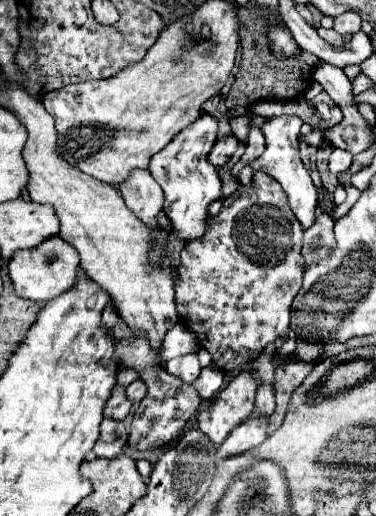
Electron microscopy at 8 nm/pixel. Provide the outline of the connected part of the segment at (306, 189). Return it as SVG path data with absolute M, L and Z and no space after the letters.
M273 116L269 118L269 122L265 122L263 134L267 140L267 148L265 152L256 160L250 163L251 168L261 168L265 170L269 176L273 176L281 188L285 190L285 194L289 196L289 206L295 212L297 220L303 224L303 228L309 228L315 222L315 208L317 208L317 190L299 158L299 130L303 126L303 120L299 116Z

